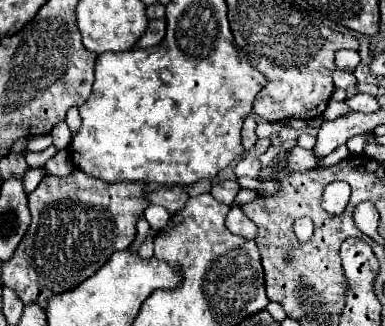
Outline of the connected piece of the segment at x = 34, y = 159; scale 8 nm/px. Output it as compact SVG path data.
M47 147L45 151L41 151L41 153L33 153L33 151L25 151L25 161L27 161L27 165L29 167L33 167L33 165L43 165L47 159L51 158L51 155L55 155L57 153L57 148Z

